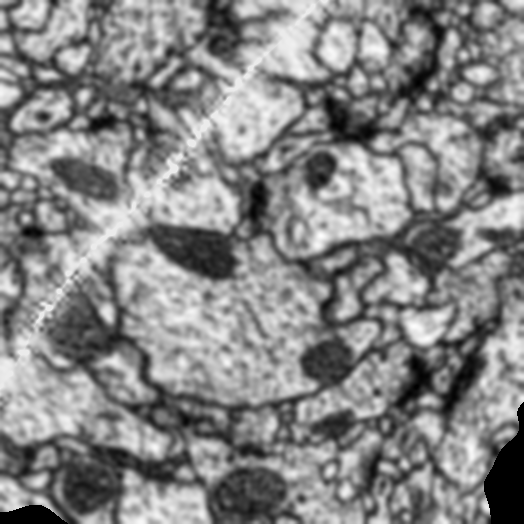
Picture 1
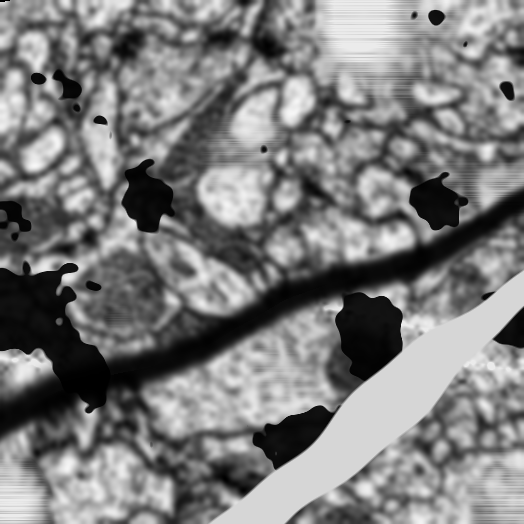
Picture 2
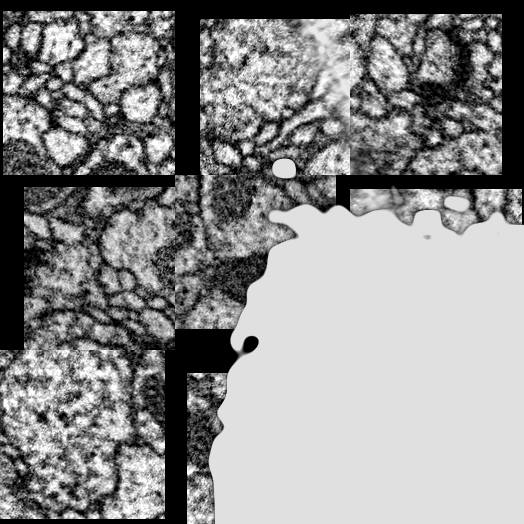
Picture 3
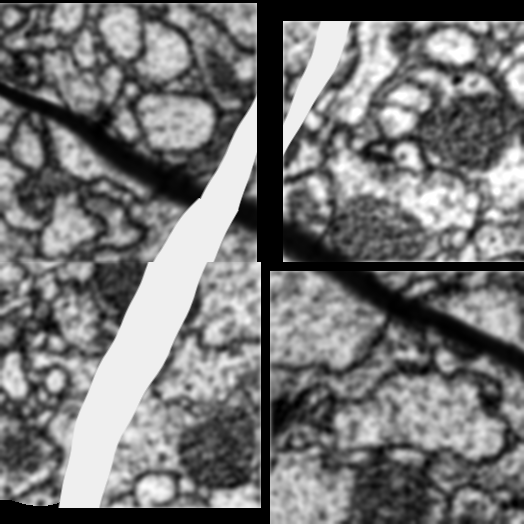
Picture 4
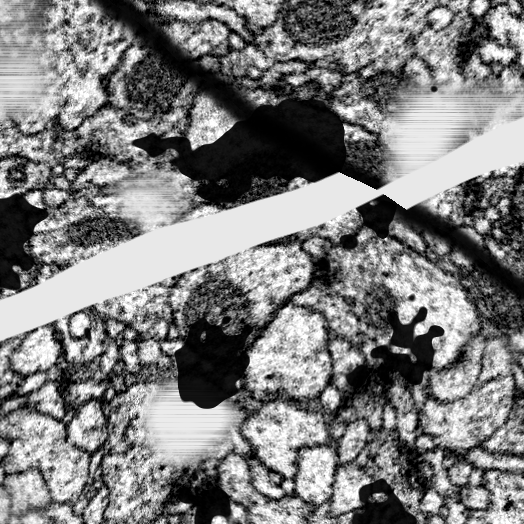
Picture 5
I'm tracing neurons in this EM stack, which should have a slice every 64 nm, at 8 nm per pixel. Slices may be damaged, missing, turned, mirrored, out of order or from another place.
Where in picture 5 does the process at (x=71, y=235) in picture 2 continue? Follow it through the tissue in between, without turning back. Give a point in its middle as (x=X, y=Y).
(x=114, y=328)

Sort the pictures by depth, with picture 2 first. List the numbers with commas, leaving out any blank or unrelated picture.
2, 4, 3, 1, 5

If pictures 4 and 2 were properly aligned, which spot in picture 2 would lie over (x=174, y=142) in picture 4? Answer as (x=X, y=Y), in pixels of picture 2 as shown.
(x=239, y=220)

